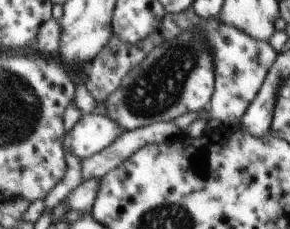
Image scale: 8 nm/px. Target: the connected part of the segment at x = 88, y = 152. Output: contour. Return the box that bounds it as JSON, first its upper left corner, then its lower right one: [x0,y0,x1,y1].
[66,114,124,160]

